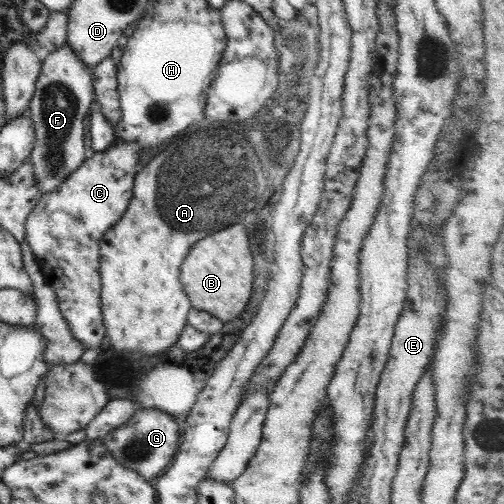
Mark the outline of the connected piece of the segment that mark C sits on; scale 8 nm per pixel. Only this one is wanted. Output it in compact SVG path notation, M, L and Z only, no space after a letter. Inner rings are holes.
M118 138L108 150L96 152L93 157L84 159L84 163L72 171L64 183L58 185L58 188L44 193L38 205L34 206L26 221L26 240L38 259L42 271L44 271L46 281L50 286L54 287L56 297L60 302L60 311L64 315L64 319L68 321L72 333L76 339L84 343L86 350L101 346L106 340L105 324L101 311L101 280L100 280L100 254L99 244L106 231L110 230L116 224L117 220L122 218L126 207L128 207L132 196L134 186L134 177L140 162L142 150L138 147L138 143L128 142ZM102 158L110 160L110 164L102 164ZM68 212L76 218L76 222L70 222L72 226L68 226L68 222L62 222L60 218L56 220L58 214Z

